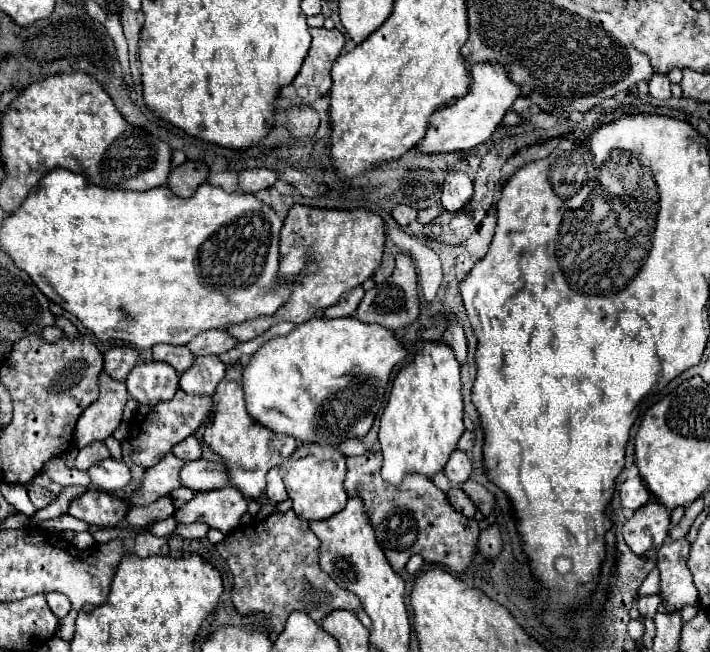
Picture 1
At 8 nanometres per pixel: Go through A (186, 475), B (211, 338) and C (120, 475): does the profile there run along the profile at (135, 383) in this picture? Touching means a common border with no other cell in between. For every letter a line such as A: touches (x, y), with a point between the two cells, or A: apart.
A: apart
B: apart
C: apart

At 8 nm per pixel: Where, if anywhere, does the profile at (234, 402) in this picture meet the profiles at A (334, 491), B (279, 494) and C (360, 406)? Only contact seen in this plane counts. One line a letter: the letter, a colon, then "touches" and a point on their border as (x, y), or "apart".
A: touches (287, 457)
B: touches (266, 480)
C: touches (253, 418)

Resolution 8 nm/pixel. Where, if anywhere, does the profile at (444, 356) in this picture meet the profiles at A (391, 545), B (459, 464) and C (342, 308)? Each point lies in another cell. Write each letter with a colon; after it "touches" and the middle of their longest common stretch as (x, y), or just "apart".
A: touches (403, 477)
B: touches (447, 459)
C: apart

